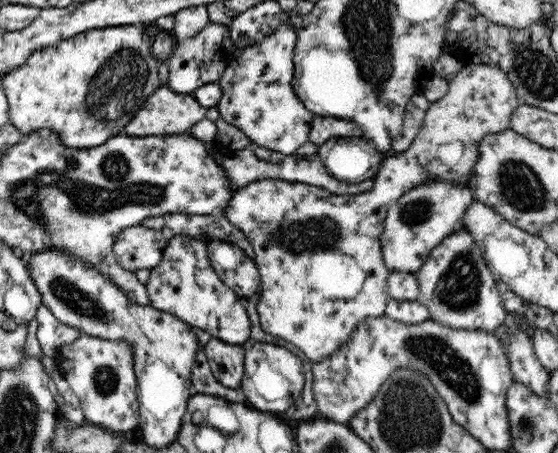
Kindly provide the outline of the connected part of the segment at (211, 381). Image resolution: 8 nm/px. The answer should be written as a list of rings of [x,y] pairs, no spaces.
[[[203,351],[198,353],[197,361],[194,363],[194,371],[192,371],[191,380],[190,392],[192,396],[194,394],[213,395],[231,402],[242,402],[242,404],[252,407],[240,388],[232,389],[223,386],[222,383],[215,378]]]

